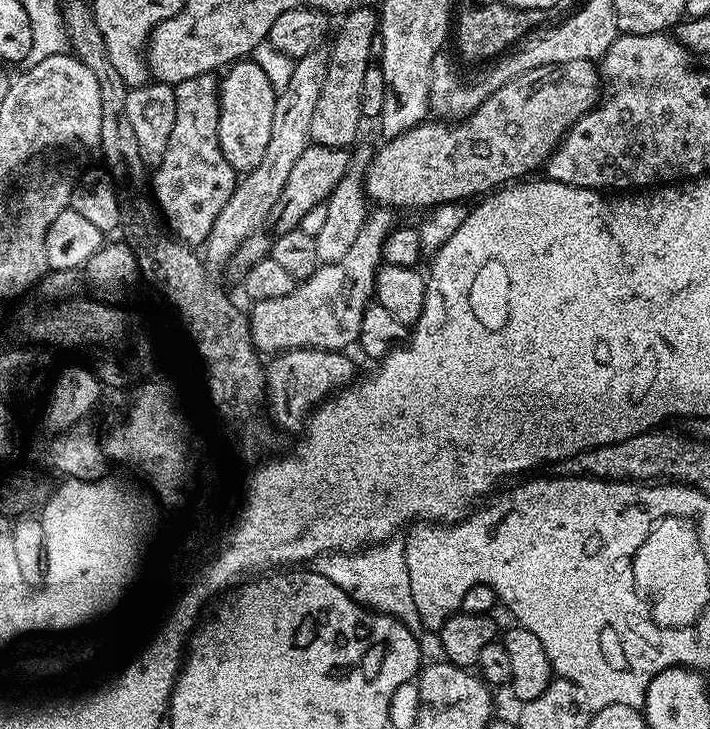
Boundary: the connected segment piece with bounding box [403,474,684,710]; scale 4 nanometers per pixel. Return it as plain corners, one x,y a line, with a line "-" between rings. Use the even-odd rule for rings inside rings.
561,475
561,480
555,480
548,476
545,480
528,480
520,484
509,494
508,509
503,512
496,504
488,504
485,508
477,510
473,516
465,515
465,520
457,519
455,522
424,522
408,538
408,544
403,545
404,561
408,567
408,591
410,593
410,604
413,609
421,612
420,620
432,631
439,633
449,616
461,611
464,599
468,596
471,588
479,584
485,584
506,607
512,611
512,616
519,627
538,634
542,646
546,646
546,654
552,663
553,673
559,679
569,680
582,690
586,690
588,701
593,709
599,710
606,706
630,706
631,708
643,709
644,700
648,697
648,687
656,676
656,640
648,640
648,632
645,626
648,619
644,620
644,612
640,612
640,604
636,604
636,596
632,596
634,587
634,570
632,560
636,557
636,551
641,548
642,542
649,536
653,528
667,519
671,519
677,512
676,509
684,502
683,492
677,485
670,482
661,484
647,484
644,482
617,482
615,480
598,480
594,476
570,476
-
648,486
648,492
656,492
656,500
642,500
644,504
636,504
640,496
644,496
644,490

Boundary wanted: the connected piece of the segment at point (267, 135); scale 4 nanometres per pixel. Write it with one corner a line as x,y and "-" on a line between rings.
251,58
235,61
224,74
224,80
222,76
219,81
220,145
226,154
226,160
237,174
252,172
265,157
266,146
270,146
278,90
272,85
270,78
266,78
266,70
262,70
262,66
258,66

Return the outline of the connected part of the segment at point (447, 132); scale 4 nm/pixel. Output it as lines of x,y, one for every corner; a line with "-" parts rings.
571,60
561,64
549,64
547,68
535,68
526,74
518,74
518,78
506,82
501,88
496,88
490,98
486,102
482,102
482,106
478,106
478,110
474,110
469,116
465,116
463,120
445,122
440,118
432,118
403,132
401,136
389,139
387,141
388,145
373,158
372,165
369,166
368,172
366,171
364,191
373,205
383,206
388,210
397,210
396,208
425,208
425,210
431,210
442,204
468,202
471,196
481,195
480,197
483,197
493,190
499,189
501,186
507,186
519,181
521,178
527,177
529,174
535,173
532,172
535,168
543,169
547,165
548,159
552,156
552,151
560,144
565,134
571,130
574,122
578,122
578,118
582,118
590,109
595,108
601,99
602,76
598,71
597,65
591,60

